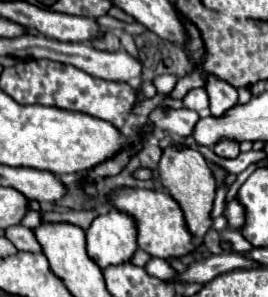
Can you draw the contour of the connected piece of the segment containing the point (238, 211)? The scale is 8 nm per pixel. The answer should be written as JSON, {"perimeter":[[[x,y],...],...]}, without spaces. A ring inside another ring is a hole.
{"perimeter":[[[238,198],[224,202],[224,216],[228,220],[228,228],[232,228],[232,230],[244,228],[244,206],[240,206]]]}

